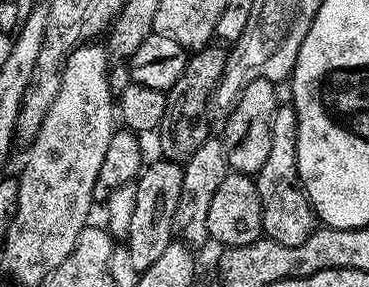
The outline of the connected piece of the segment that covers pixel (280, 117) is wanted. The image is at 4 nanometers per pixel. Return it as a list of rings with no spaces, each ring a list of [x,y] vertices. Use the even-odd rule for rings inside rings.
[[[276,106],[271,122],[269,157],[254,176],[257,193],[261,197],[263,235],[281,245],[301,245],[317,230],[315,211],[299,181],[297,169],[297,113],[294,106]]]

